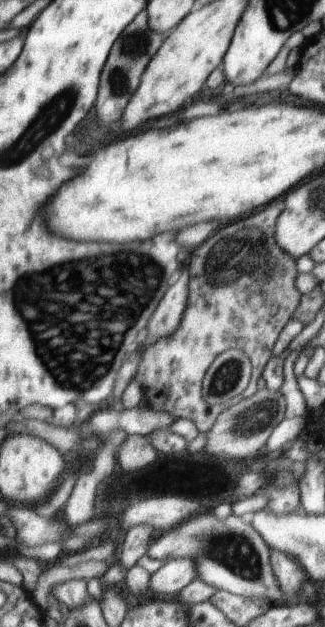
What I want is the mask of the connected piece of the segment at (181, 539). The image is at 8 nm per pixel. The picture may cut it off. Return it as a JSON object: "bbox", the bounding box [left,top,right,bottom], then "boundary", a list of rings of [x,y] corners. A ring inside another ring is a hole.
{"bbox":[146,512,287,607],"boundary":[[[206,512],[185,519],[168,531],[157,533],[155,539],[150,541],[146,554],[151,559],[157,561],[165,559],[167,562],[188,558],[194,562],[197,578],[215,590],[224,590],[227,594],[236,594],[245,598],[269,600],[272,607],[287,606],[284,603],[284,591],[280,589],[272,570],[271,549],[264,541],[263,535],[252,527],[247,516],[237,517],[232,514],[227,519],[217,519],[214,513]]]}

